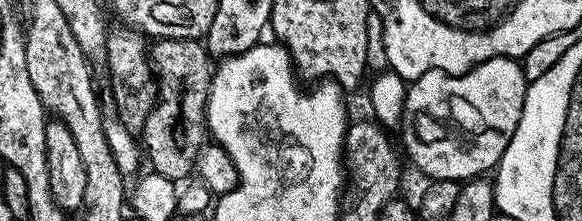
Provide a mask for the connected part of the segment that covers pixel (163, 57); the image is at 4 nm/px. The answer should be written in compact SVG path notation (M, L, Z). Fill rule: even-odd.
M165 38L150 46L150 62L164 79L160 82L160 130L148 134L146 158L152 161L151 169L179 183L195 171L200 151L209 137L208 89L212 86L214 62L207 45L199 38Z

